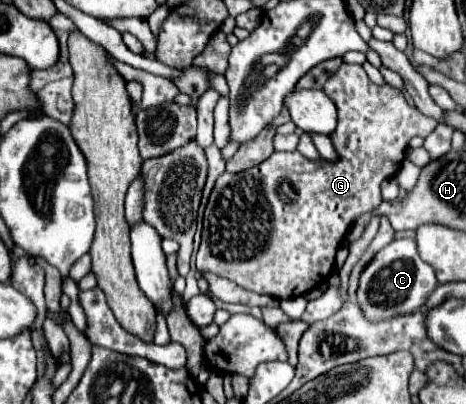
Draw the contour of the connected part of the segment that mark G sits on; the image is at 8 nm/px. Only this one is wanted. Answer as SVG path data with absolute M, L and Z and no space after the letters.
M342 63L340 69L326 81L324 93L338 107L338 127L330 139L334 149L340 151L340 161L314 163L298 151L276 151L260 165L242 173L224 171L216 179L204 211L202 243L196 253L198 271L218 273L254 293L270 291L268 295L276 299L300 297L312 291L316 285L324 285L334 271L336 251L344 243L354 221L362 213L368 213L382 203L380 185L384 179L398 173L410 139L416 135L428 137L438 125L430 117L418 113L418 109L410 107L402 91L396 91L390 85L374 85L362 65Z

